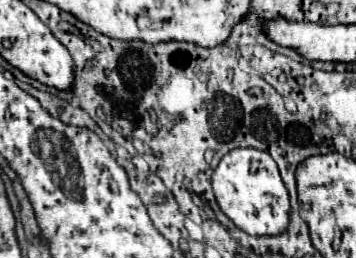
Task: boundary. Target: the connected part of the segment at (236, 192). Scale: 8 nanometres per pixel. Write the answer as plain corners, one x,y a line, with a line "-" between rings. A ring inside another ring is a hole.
256,148
230,150
214,170
212,188
222,212
244,232
252,236
282,234
288,226
290,200
272,156

